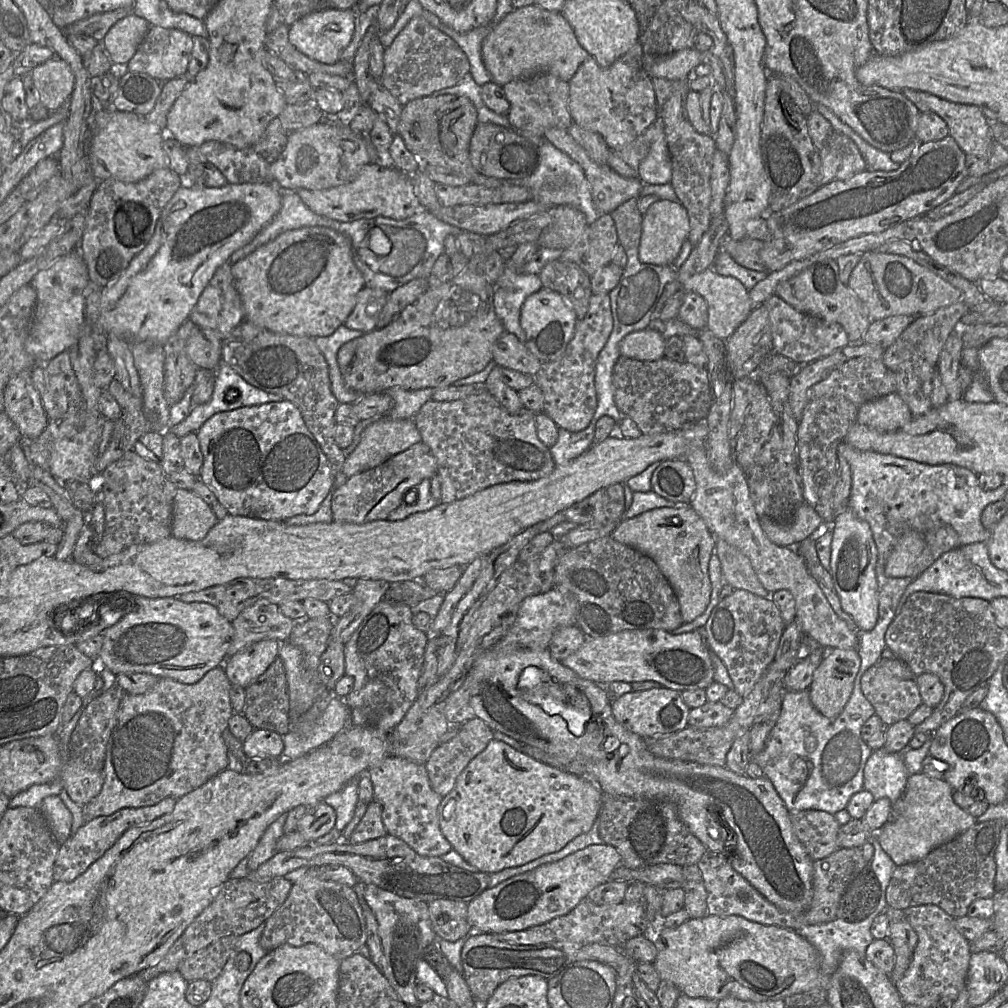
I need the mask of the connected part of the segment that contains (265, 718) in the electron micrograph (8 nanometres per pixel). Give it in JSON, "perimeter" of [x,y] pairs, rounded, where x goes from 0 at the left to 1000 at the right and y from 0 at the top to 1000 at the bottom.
{"perimeter":[[[276,652],[267,663],[244,684],[241,709],[253,724],[273,726],[282,731],[289,722],[286,679],[281,656]]]}

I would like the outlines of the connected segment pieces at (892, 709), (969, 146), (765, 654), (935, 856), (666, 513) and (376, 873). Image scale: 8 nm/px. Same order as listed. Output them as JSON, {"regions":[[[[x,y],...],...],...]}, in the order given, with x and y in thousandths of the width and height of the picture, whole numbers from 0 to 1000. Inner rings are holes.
{"regions":[[[[865,661],[857,668],[854,685],[878,721],[901,713],[915,698],[907,675],[891,674],[871,661]]],[[[898,87],[895,92],[900,96],[913,111],[927,111],[939,123],[941,134],[948,140],[958,154],[976,153],[985,139],[980,119],[968,104],[946,102],[930,96],[921,91]]],[[[727,585],[705,606],[698,620],[700,641],[717,657],[727,677],[727,685],[735,691],[743,688],[767,656],[778,623],[764,591],[758,593],[738,585]]],[[[993,813],[968,815],[916,852],[891,859],[878,884],[881,899],[897,904],[902,900],[925,897],[946,912],[959,909],[960,900],[964,895],[985,891],[989,885],[987,845],[996,819],[998,817]]],[[[682,500],[674,501],[671,504],[649,505],[630,514],[618,515],[607,527],[605,533],[620,542],[630,545],[650,558],[673,595],[678,618],[686,617],[698,607],[705,592],[702,561],[709,546],[709,533],[686,502]]],[[[387,828],[355,838],[348,838],[344,835],[329,838],[311,836],[294,844],[275,845],[245,871],[253,875],[265,875],[271,871],[282,870],[298,860],[313,862],[331,859],[343,860],[362,878],[370,877],[396,889],[417,893],[424,897],[431,893],[446,893],[464,897],[484,881],[486,871],[486,867],[464,865],[440,855],[437,850],[418,849],[401,834]]]]}

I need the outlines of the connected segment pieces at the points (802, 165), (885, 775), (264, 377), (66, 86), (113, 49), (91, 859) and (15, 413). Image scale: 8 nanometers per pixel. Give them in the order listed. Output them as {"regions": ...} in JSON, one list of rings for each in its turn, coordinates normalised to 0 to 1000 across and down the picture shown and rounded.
{"regions":[[[[762,69],[754,147],[759,173],[765,185],[764,210],[773,210],[813,188],[814,160],[803,133],[802,117],[778,89],[772,74]]],[[[875,741],[866,745],[857,760],[857,784],[865,788],[867,794],[880,792],[884,797],[895,793],[902,769],[897,758],[896,748],[881,747]]],[[[242,318],[221,336],[220,359],[249,383],[279,393],[296,405],[306,428],[324,453],[332,475],[343,456],[340,446],[331,438],[332,409],[336,399],[328,386],[325,361],[313,337],[270,329]]],[[[59,57],[34,67],[31,73],[41,102],[50,110],[60,107],[72,93],[73,73],[68,63]]],[[[134,13],[114,23],[101,41],[110,62],[116,66],[126,66],[149,27],[146,20]]],[[[166,791],[152,800],[141,802],[122,802],[108,810],[98,810],[85,814],[81,820],[62,837],[54,856],[54,874],[70,875],[83,866],[87,860],[100,851],[120,828],[127,822],[147,817],[154,813],[169,807],[175,793]]],[[[24,368],[12,374],[6,382],[4,389],[4,409],[16,422],[25,437],[39,434],[50,420],[42,402],[38,388],[33,382],[31,369]]]]}

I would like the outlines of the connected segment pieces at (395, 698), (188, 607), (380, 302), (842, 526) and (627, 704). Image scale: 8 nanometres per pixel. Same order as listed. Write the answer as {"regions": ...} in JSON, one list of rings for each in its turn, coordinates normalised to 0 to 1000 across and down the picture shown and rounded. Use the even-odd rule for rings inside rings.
{"regions":[[[[380,594],[362,613],[342,639],[342,670],[351,676],[350,686],[341,694],[347,705],[347,717],[367,719],[388,727],[400,714],[416,689],[415,675],[419,667],[424,630],[409,619],[407,601]]],[[[112,587],[102,592],[124,601],[124,610],[113,621],[101,626],[102,640],[96,654],[99,663],[120,668],[145,668],[157,673],[168,673],[183,679],[192,679],[208,665],[219,662],[231,633],[231,620],[213,602],[205,598],[184,599],[177,593],[150,594],[126,587]]],[[[361,285],[355,291],[353,303],[343,316],[341,323],[347,327],[356,327],[360,330],[372,327],[383,298],[383,289]]],[[[840,503],[824,520],[824,554],[822,568],[825,572],[836,605],[857,626],[865,625],[871,615],[871,591],[868,563],[871,548],[862,520],[851,514]]],[[[659,682],[625,687],[606,694],[607,709],[612,717],[639,733],[665,729],[683,720],[686,703],[677,695],[675,688]]]]}

